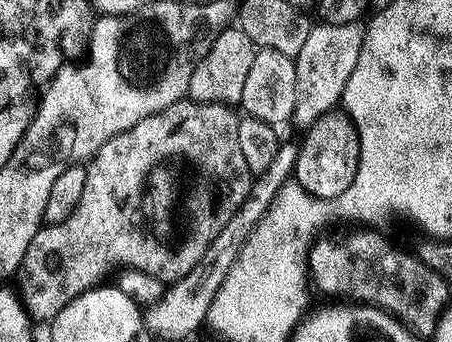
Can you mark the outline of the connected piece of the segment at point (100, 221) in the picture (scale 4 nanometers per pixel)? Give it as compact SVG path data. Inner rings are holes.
M186 97L180 99L178 103L167 105L167 109L159 109L159 113L151 113L151 117L143 117L143 121L139 121L139 125L131 125L131 129L111 137L111 141L104 143L94 153L92 159L88 160L85 167L87 181L83 185L79 205L75 205L75 209L71 209L71 217L67 217L67 221L41 226L35 233L35 237L31 237L31 245L27 245L27 253L19 268L19 280L21 279L19 294L30 320L51 321L54 319L72 299L98 286L102 282L101 277L105 269L115 263L122 263L120 266L125 269L133 268L150 274L151 277L161 280L165 285L191 273L191 269L195 269L197 262L207 253L211 241L215 241L215 237L219 237L219 229L223 229L223 225L227 225L227 221L231 221L231 217L235 217L235 213L243 205L255 178L247 169L247 160L243 157L243 152L239 150L238 118L238 112L232 106L224 103L195 103Z

